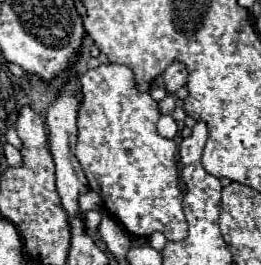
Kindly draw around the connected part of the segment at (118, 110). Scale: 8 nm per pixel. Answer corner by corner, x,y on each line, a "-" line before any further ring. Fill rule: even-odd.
100,64
94,70
82,74
82,108
78,116
78,144
76,158
80,160
90,190
100,194
104,208
120,220
128,234
136,238
150,238
154,232
162,232
168,240
184,240
188,236
188,224
182,212
182,190
178,184
178,160
176,144
156,132
160,118
158,104
150,98
148,90
136,86
134,72
122,64

